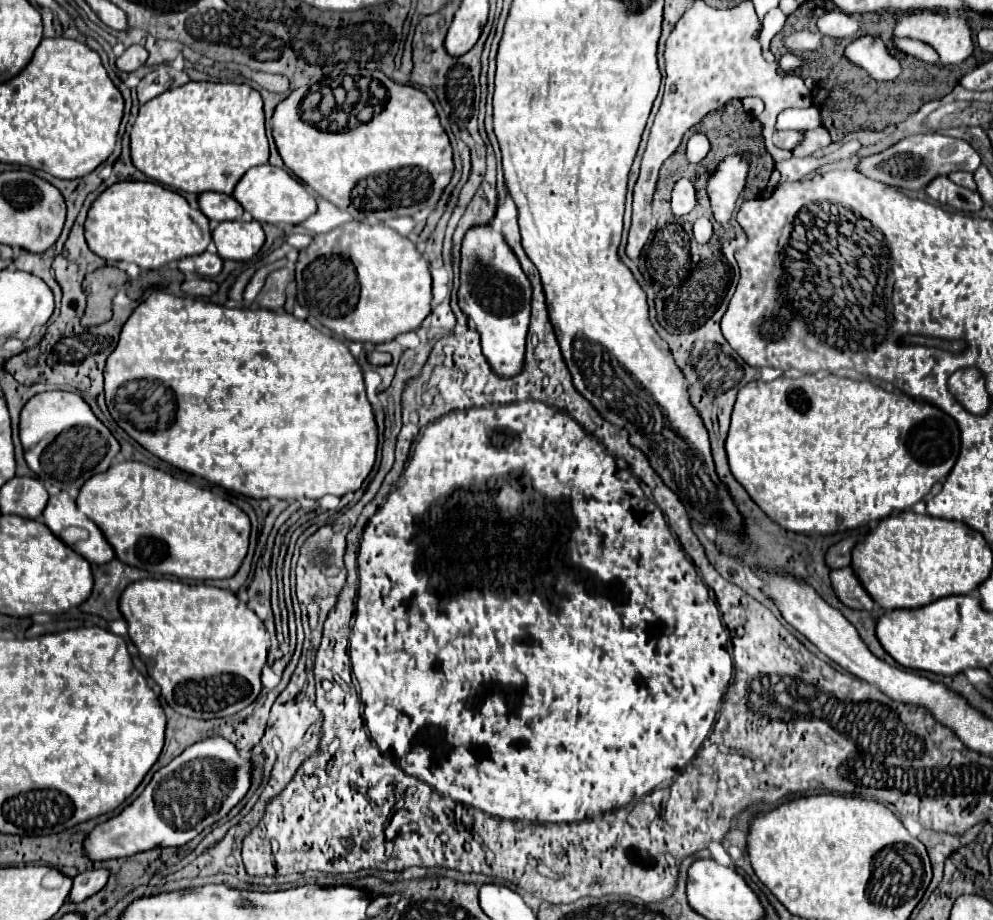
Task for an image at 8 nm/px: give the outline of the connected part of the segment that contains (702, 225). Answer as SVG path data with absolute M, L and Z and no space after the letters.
M699 218L693 224L693 236L697 242L707 242L711 238L711 222L707 218Z

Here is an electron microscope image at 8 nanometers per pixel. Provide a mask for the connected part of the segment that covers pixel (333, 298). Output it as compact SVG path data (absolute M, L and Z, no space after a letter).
M349 222L349 226L339 226L339 230L335 228L331 232L317 234L297 256L295 282L297 302L305 306L309 314L315 316L325 328L349 342L391 342L403 332L417 330L431 312L431 272L427 260L409 240L385 224L369 226L361 222Z

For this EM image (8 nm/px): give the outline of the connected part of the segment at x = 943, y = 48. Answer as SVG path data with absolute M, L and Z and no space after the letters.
M929 10L905 14L895 26L895 36L897 38L915 38L923 44L929 44L939 54L941 64L961 64L963 60L967 60L971 56L971 50L973 50L971 30L969 30L969 24L963 18L941 16L941 14L935 14L935 12L929 12Z

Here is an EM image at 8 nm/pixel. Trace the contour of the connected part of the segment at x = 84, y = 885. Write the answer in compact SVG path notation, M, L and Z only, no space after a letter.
M103 868L77 874L77 876L73 878L73 886L71 886L71 894L69 894L67 902L79 904L79 902L87 900L89 896L93 896L95 892L99 892L99 890L105 886L107 878L109 878L109 872L103 870Z

